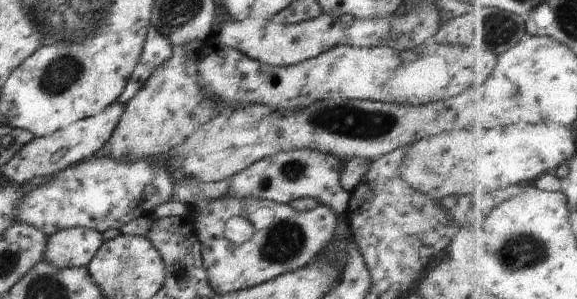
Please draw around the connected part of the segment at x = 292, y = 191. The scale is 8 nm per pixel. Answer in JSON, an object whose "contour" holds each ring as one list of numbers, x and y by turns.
{"contour":[[298,149,279,152,270,158,262,159,244,169,240,174,226,180,231,187,226,196,235,199,255,198,267,201,290,204,295,200,314,199,319,205,327,206,338,217,346,215,351,193,344,191,340,177,344,162,335,156,317,150]]}

